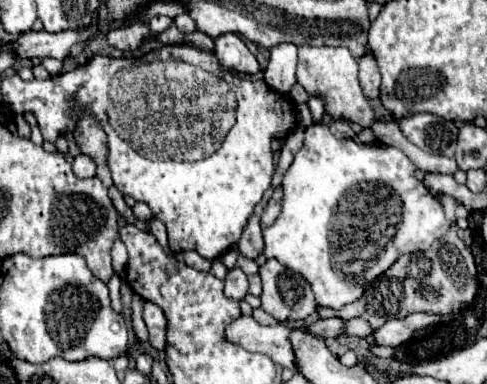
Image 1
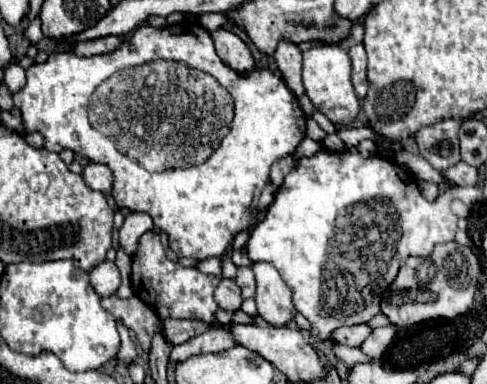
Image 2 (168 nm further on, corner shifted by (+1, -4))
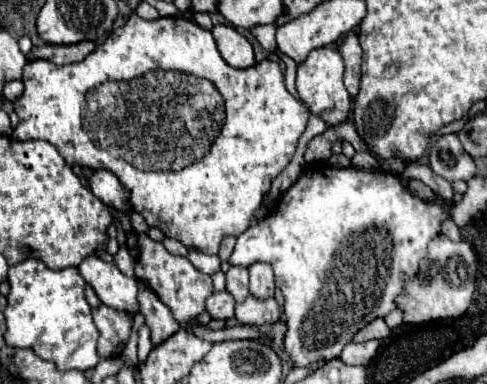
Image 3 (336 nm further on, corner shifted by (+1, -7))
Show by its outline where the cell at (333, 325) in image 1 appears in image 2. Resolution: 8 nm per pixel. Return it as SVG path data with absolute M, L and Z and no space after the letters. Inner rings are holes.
M352 325L352 327L342 327L334 331L334 341L348 345L348 347L358 347L362 341L372 333L372 327L368 325Z

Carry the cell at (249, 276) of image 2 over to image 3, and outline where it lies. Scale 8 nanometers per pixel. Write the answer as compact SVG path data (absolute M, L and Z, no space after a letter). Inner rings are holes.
M230 266L226 272L226 290L236 298L236 302L242 302L250 296L248 292L248 268L242 266Z

